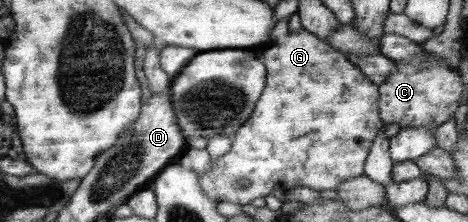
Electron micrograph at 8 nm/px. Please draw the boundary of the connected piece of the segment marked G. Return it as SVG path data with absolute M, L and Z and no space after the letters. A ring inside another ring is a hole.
M299 29L299 31L288 32L287 39L279 45L270 43L264 46L262 61L265 63L265 69L268 69L267 80L265 80L265 89L261 92L256 105L253 108L253 113L249 119L241 125L239 129L231 136L232 142L229 151L218 157L217 160L210 161L210 167L205 174L198 174L201 189L217 203L221 201L230 201L237 205L245 205L253 199L264 198L273 191L273 189L282 189L285 192L293 187L309 187L313 191L325 191L330 189L336 191L344 181L364 175L364 163L369 153L369 148L373 143L377 134L381 132L384 123L380 121L379 115L379 89L378 87L364 74L359 71L359 68L353 63L347 61L346 54L337 52L337 49L332 49L325 41L321 41L319 37L315 37L313 33ZM237 179L245 179L244 183L236 182Z

